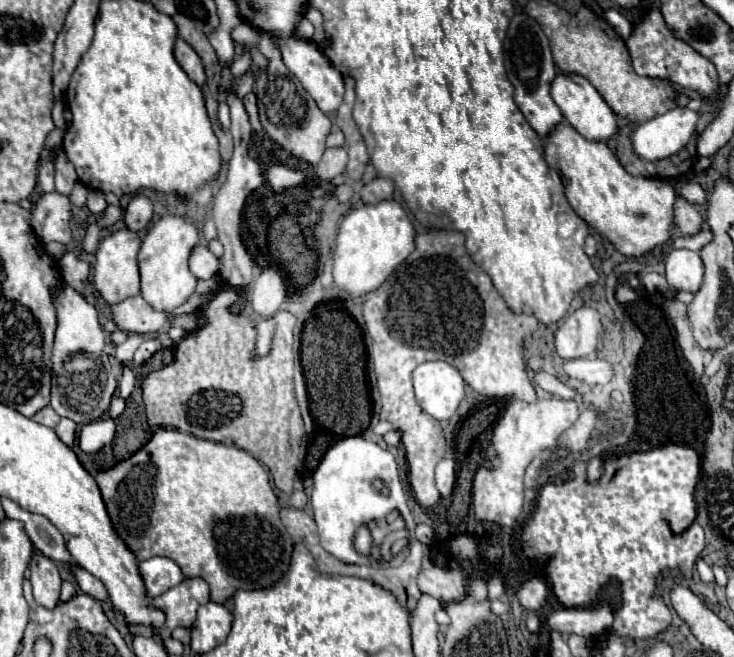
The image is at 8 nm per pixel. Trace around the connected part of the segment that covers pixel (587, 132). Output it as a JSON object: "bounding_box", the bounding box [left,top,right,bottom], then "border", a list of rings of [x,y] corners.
{"bounding_box":[550,73,616,141],"border":[[[558,73],[550,85],[550,93],[554,103],[560,107],[564,121],[568,121],[582,137],[590,141],[606,141],[616,133],[616,119],[612,109],[586,77],[576,73]]]}

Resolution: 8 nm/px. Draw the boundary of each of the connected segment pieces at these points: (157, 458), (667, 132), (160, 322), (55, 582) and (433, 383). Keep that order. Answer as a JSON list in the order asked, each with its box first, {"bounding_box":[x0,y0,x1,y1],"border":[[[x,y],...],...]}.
[{"bounding_box":[96,427,294,603],"border":[[[158,427],[150,441],[146,445],[142,445],[136,453],[132,453],[128,459],[118,461],[116,465],[112,465],[110,469],[104,469],[96,475],[96,483],[102,491],[108,515],[114,523],[114,529],[118,531],[118,535],[126,541],[126,545],[134,551],[134,555],[138,557],[138,561],[146,561],[150,557],[162,555],[168,557],[172,561],[176,561],[182,569],[182,573],[186,577],[202,577],[208,581],[210,585],[210,599],[216,603],[224,603],[228,597],[234,595],[236,589],[262,589],[262,587],[270,587],[274,585],[282,573],[288,569],[290,563],[290,553],[292,553],[292,545],[294,541],[290,539],[290,535],[286,533],[280,517],[278,517],[278,499],[270,487],[270,475],[268,471],[262,467],[262,463],[258,459],[254,459],[248,451],[238,449],[234,445],[224,445],[224,443],[216,443],[216,441],[208,441],[208,439],[200,439],[188,433],[182,433],[178,429],[168,429],[168,427]]]},{"bounding_box":[630,107,696,161],"border":[[[676,107],[636,125],[630,133],[634,153],[644,161],[658,161],[682,151],[696,129],[696,121],[696,111]]]},{"bounding_box":[112,295,170,333],"border":[[[142,295],[124,299],[122,303],[112,307],[112,313],[118,329],[130,333],[158,333],[170,323],[168,313],[158,313],[156,309],[150,309]]]},{"bounding_box":[30,551,60,607],"border":[[[34,551],[30,559],[30,583],[34,587],[34,599],[42,607],[54,607],[60,595],[60,571],[54,561]]]},{"bounding_box":[414,361,464,421],"border":[[[426,361],[414,369],[414,391],[420,407],[438,421],[448,421],[464,397],[464,379],[446,361]]]}]

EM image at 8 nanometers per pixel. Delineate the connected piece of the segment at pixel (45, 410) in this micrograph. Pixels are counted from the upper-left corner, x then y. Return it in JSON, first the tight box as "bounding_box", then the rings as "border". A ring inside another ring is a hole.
{"bounding_box":[32,405,60,427],"border":[[[50,405],[42,407],[32,419],[34,419],[36,423],[40,423],[40,425],[46,425],[46,427],[56,427],[58,421],[60,421],[60,417],[56,415],[56,411],[54,411]]]}

